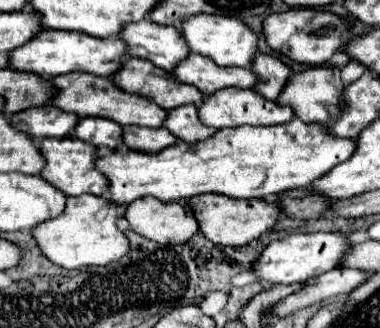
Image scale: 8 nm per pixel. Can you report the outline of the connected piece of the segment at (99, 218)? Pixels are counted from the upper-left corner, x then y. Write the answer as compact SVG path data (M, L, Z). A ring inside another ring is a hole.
M78 195L68 197L62 215L36 225L32 233L42 253L64 269L78 269L82 265L110 265L120 261L130 249L126 235L118 227L120 217L122 215L118 213L118 205L114 205L114 201L100 195Z

